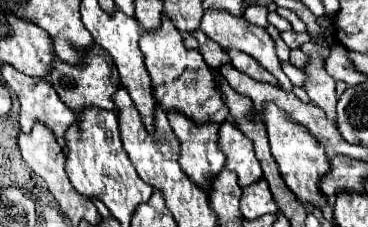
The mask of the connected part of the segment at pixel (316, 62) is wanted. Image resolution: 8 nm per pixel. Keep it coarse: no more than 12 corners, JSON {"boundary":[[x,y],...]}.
{"boundary":[[310,56],[306,92],[336,122],[336,80]]}

